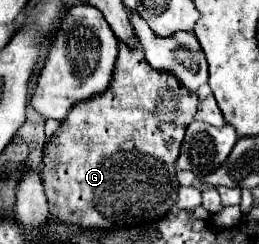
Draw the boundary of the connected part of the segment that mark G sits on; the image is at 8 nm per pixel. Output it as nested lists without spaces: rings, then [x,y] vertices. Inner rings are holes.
[[[120,42],[112,86],[104,90],[104,94],[96,94],[96,98],[72,106],[68,118],[62,120],[52,142],[44,148],[42,176],[52,216],[78,228],[118,228],[132,222],[146,222],[144,216],[164,216],[174,208],[178,196],[174,162],[186,126],[194,120],[198,106],[198,96],[180,88],[180,82],[176,84],[176,80],[176,76],[164,74],[164,70],[152,70],[152,66],[144,62],[140,48],[128,48]],[[168,94],[176,94],[176,104],[164,106]]]

